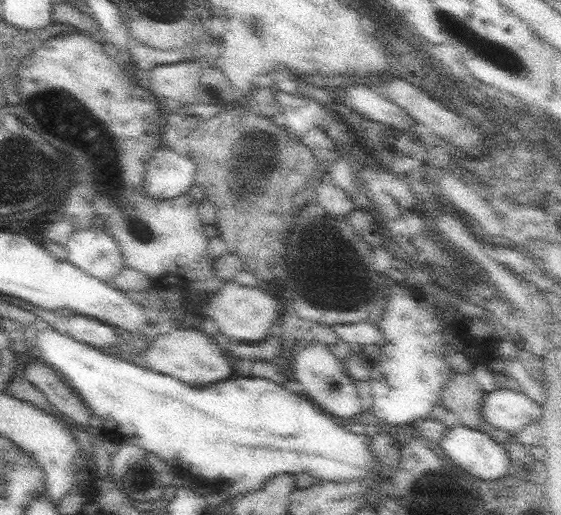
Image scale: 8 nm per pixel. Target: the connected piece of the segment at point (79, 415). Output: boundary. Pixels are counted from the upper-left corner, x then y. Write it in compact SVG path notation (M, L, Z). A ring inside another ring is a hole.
M34 360L20 374L24 374L28 382L42 390L46 400L54 404L64 416L68 416L78 430L88 428L88 420L92 420L90 416L94 416L92 410L82 400L82 396L60 378L60 374L52 366L48 366L44 360Z

